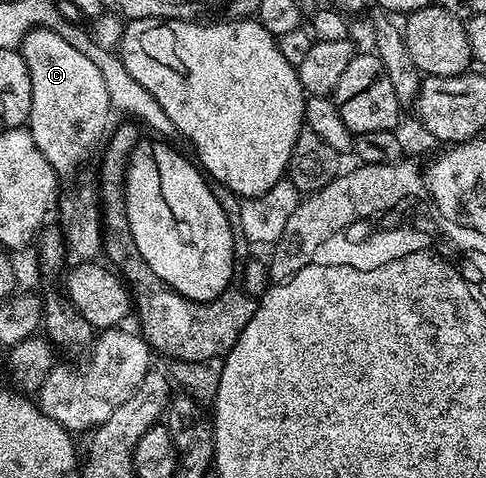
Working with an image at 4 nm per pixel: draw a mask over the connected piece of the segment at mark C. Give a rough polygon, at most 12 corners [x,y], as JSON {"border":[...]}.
{"border":[[38,27],[28,130],[65,177],[107,130],[91,56]]}

